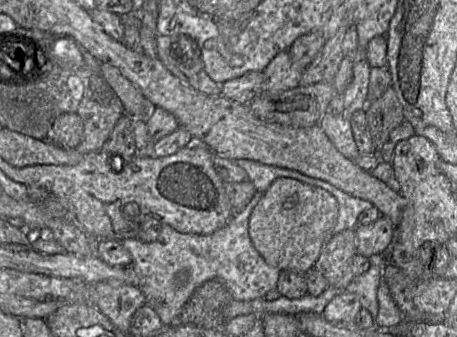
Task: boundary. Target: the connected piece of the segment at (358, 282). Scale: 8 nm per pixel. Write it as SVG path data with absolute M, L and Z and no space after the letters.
M387 254L372 255L367 272L355 277L342 292L355 294L363 309L368 310L374 320L378 315L377 289L383 277L383 268L388 264Z

